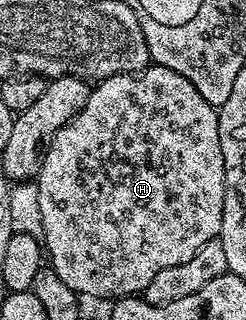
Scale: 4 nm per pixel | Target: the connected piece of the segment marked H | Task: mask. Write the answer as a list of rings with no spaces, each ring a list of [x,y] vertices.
[[[149,64],[145,70],[137,70],[134,74],[115,74],[95,83],[88,91],[86,108],[67,122],[52,137],[44,152],[44,161],[40,163],[40,173],[34,181],[38,188],[39,211],[42,218],[42,246],[46,251],[50,268],[78,296],[89,294],[92,298],[108,298],[115,300],[139,295],[151,287],[152,282],[166,268],[174,268],[186,264],[202,248],[202,244],[210,244],[210,240],[220,237],[222,228],[222,212],[224,211],[224,161],[222,160],[222,144],[218,136],[217,107],[202,100],[198,88],[186,80],[178,72],[165,66]]]

